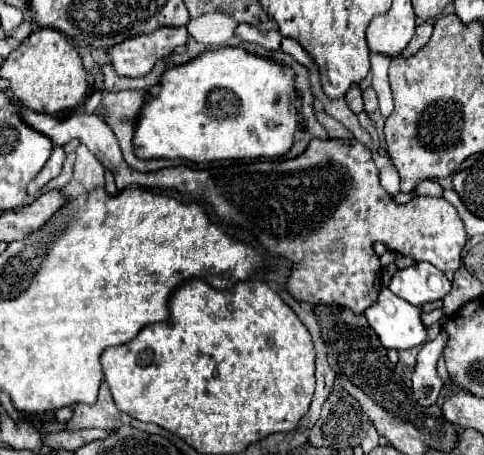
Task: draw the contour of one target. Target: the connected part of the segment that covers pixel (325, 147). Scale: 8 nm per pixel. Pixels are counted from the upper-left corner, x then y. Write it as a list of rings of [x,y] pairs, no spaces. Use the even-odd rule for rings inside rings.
[[[26,109],[22,119],[48,135],[56,145],[66,145],[70,139],[80,139],[98,161],[114,173],[116,187],[122,191],[130,185],[154,187],[154,189],[172,189],[182,195],[192,195],[202,203],[210,203],[214,213],[226,221],[226,217],[234,217],[234,221],[226,221],[230,225],[242,227],[250,231],[256,241],[274,257],[282,257],[290,261],[290,273],[286,279],[286,291],[298,299],[308,303],[334,303],[342,307],[350,307],[354,313],[362,313],[368,309],[382,285],[382,265],[380,257],[374,251],[374,243],[382,241],[390,251],[398,251],[402,255],[414,257],[416,261],[428,261],[440,271],[456,271],[462,265],[462,247],[466,245],[466,231],[462,229],[462,219],[458,211],[446,199],[434,197],[416,197],[408,205],[398,205],[380,185],[378,167],[372,161],[372,153],[360,141],[338,141],[338,139],[314,139],[308,149],[288,161],[278,163],[246,163],[246,165],[230,165],[224,169],[190,169],[190,167],[168,167],[154,173],[138,173],[126,165],[120,145],[112,133],[112,129],[98,115],[72,115],[66,119],[58,119],[54,115],[44,115]]]

